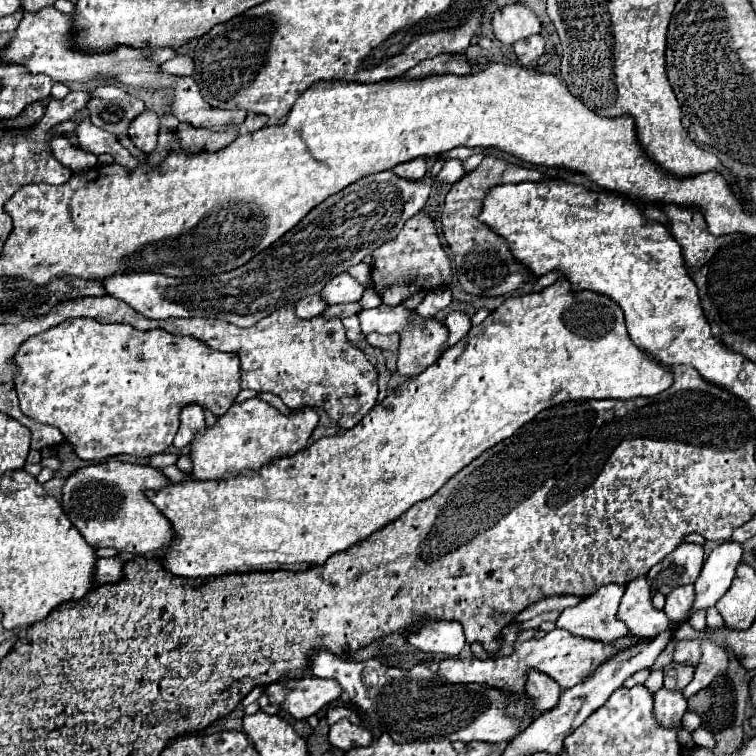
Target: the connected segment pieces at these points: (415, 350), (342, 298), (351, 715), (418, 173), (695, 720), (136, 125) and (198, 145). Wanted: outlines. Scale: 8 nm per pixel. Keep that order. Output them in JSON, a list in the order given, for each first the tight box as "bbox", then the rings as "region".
[{"bbox":[398,311,448,377],"region":[[[410,311],[410,315],[414,315],[414,327],[406,327],[406,331],[400,333],[398,351],[398,373],[404,377],[416,377],[436,363],[448,339],[448,331],[440,321],[422,317],[416,311]]]},{"bbox":[322,273,366,305],"region":[[[342,273],[336,275],[322,291],[324,299],[328,301],[328,305],[336,305],[336,303],[352,303],[352,301],[360,301],[364,295],[366,287],[362,283],[358,283],[352,275]]]},{"bbox":[328,705,360,725],"region":[[[338,705],[338,707],[330,707],[330,709],[328,709],[328,717],[330,717],[330,725],[336,723],[336,721],[340,721],[340,719],[344,719],[344,717],[350,719],[352,723],[360,723],[358,713],[352,711],[352,709],[348,709],[348,707],[342,707],[342,705]]]},{"bbox":[392,159,426,181],"region":[[[424,159],[406,161],[406,163],[398,165],[398,167],[394,167],[392,171],[394,171],[398,177],[402,177],[402,179],[420,181],[420,179],[424,179],[424,175],[426,175],[426,161],[424,161]]]},{"bbox":[681,710,701,732],"region":[[[688,710],[683,715],[681,723],[685,729],[692,732],[701,726],[701,719],[696,713]]]},{"bbox":[128,111,160,153],"region":[[[142,111],[142,115],[138,115],[134,123],[130,123],[128,137],[132,139],[136,149],[144,153],[152,153],[158,143],[158,127],[160,127],[158,115],[152,111]]]},{"bbox":[178,123,236,153],"region":[[[180,123],[178,125],[178,137],[180,137],[180,149],[186,153],[200,153],[200,151],[218,151],[224,149],[230,141],[236,139],[236,131],[212,131],[212,129],[196,129],[192,125]]]}]

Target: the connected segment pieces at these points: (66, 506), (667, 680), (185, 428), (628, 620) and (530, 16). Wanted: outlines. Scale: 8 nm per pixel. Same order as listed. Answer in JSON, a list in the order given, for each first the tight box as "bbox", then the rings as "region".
[{"bbox":[62,457,174,555],"region":[[[114,457],[114,459],[102,461],[102,463],[80,467],[70,473],[62,487],[62,509],[92,547],[116,547],[120,553],[134,553],[134,555],[158,553],[174,539],[174,535],[172,535],[172,527],[170,527],[168,519],[164,519],[164,515],[148,501],[144,491],[162,489],[164,485],[168,485],[168,479],[162,477],[162,473],[158,469],[154,469],[150,465],[128,463],[128,461]]]},{"bbox":[664,663,696,689],"region":[[[668,663],[668,665],[674,665],[676,667],[676,675],[670,675],[670,673],[664,673],[664,687],[668,689],[684,689],[692,677],[694,677],[694,671],[696,667],[690,667],[690,663]]]},{"bbox":[174,405,206,449],"region":[[[186,405],[180,413],[180,429],[178,429],[178,435],[174,439],[174,445],[180,449],[180,447],[186,447],[188,443],[194,441],[194,435],[202,433],[206,429],[204,425],[204,413],[202,413],[202,407],[198,405]]]},{"bbox":[618,575,670,637],"region":[[[648,575],[628,583],[618,609],[618,619],[628,625],[634,637],[652,637],[670,627],[670,619],[666,619],[666,613],[658,611],[652,605]]]},{"bbox":[492,3,540,45],"region":[[[522,3],[506,5],[500,11],[492,13],[492,33],[498,41],[514,45],[520,39],[540,33],[540,21],[534,11]]]}]

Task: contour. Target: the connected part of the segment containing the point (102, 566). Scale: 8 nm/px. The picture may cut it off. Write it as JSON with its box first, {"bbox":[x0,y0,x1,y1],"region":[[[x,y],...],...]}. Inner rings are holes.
{"bbox":[96,557,124,585],"region":[[[110,557],[110,559],[98,559],[96,563],[96,585],[102,583],[116,583],[118,579],[122,579],[122,567],[124,561],[118,557]]]}

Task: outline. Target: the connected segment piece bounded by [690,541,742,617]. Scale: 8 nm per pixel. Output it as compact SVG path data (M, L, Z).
M730 541L718 545L710 553L710 559L706 559L700 571L700 577L694 583L696 599L694 599L694 611L690 611L690 617L700 609L714 607L716 601L730 589L740 557L742 557L742 545L730 543Z

